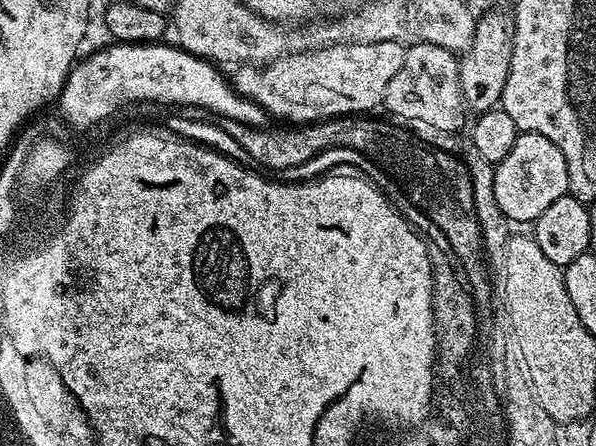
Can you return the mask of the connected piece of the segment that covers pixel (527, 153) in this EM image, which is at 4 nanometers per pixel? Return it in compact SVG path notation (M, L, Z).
M517 133L514 148L510 148L510 152L506 152L506 156L502 156L502 160L495 163L495 169L495 199L498 200L499 207L502 208L502 212L512 224L517 224L517 222L535 223L536 218L542 216L542 212L546 212L546 208L550 208L550 204L554 204L554 200L568 194L566 156L562 156L562 151L558 149L558 144L554 144L554 140L546 140L546 136L541 134Z

